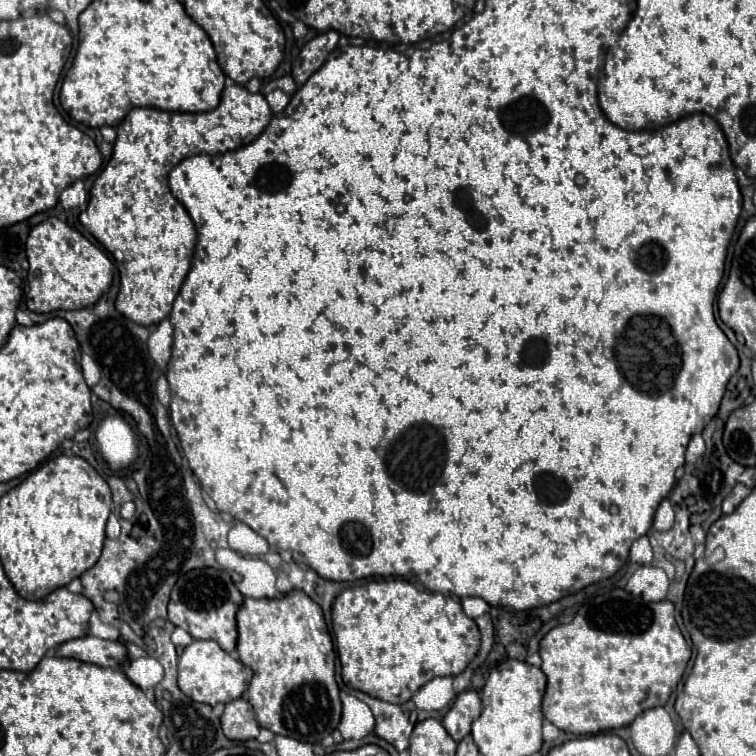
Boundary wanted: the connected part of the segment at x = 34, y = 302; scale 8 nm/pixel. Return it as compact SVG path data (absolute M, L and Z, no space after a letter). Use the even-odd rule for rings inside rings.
M57 216L47 218L29 232L25 250L31 264L27 276L27 308L31 312L85 308L95 304L113 282L113 262L107 258L107 254Z

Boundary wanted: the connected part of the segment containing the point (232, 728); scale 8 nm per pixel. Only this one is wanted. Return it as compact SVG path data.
M237 698L225 704L225 712L221 716L223 734L229 740L253 740L259 736L259 724L255 720L253 706L245 698Z

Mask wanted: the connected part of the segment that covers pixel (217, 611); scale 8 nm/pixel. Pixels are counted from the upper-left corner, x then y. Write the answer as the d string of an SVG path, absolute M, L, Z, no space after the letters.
M199 568L183 574L177 580L169 600L169 620L187 630L193 638L215 640L225 652L233 652L237 648L237 610L241 604L243 596L227 570Z

